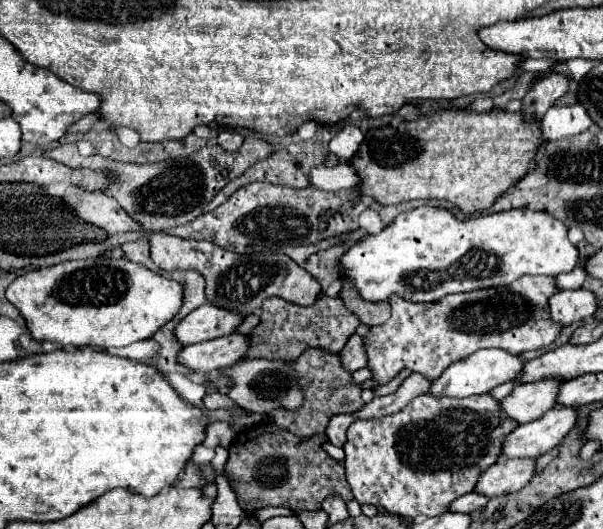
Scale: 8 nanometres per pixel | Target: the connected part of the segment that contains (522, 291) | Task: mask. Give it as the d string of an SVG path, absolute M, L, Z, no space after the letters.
M521 275L509 287L491 287L469 293L447 295L433 303L411 303L391 297L391 317L371 327L363 337L367 369L379 385L389 383L405 367L435 379L455 359L467 357L477 349L503 349L513 355L553 343L563 325L553 323L547 311L547 297L557 293L553 277Z

